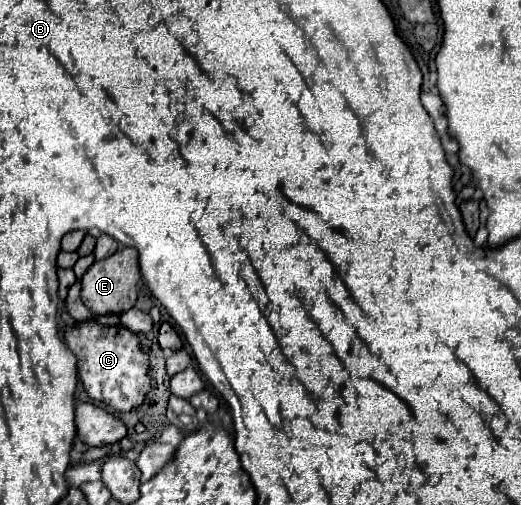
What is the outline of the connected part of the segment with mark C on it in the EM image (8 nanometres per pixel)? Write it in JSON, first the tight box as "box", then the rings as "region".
{"box":[65,321,151,413],"region":[[[81,321],[81,323],[75,323],[75,325],[65,329],[65,343],[79,357],[79,379],[93,401],[101,401],[107,407],[115,409],[117,413],[127,413],[145,401],[145,395],[151,391],[149,353],[143,351],[137,333],[133,333],[121,325],[105,327],[105,325],[99,325],[95,321]]]}

